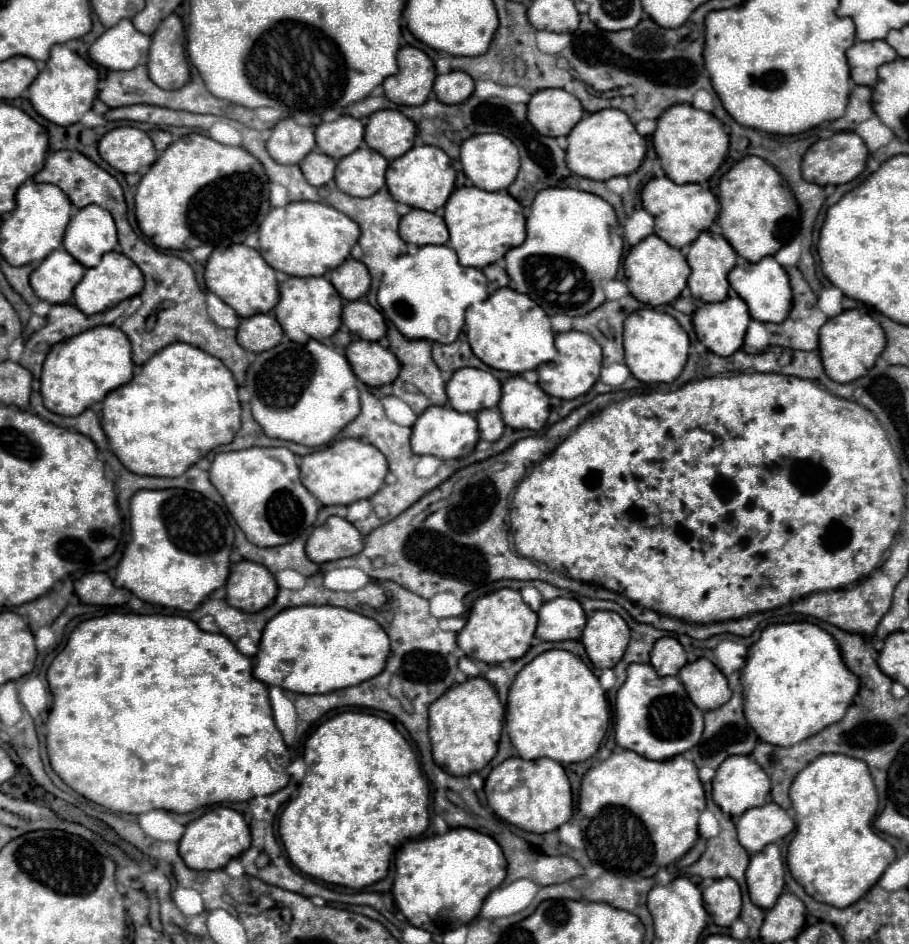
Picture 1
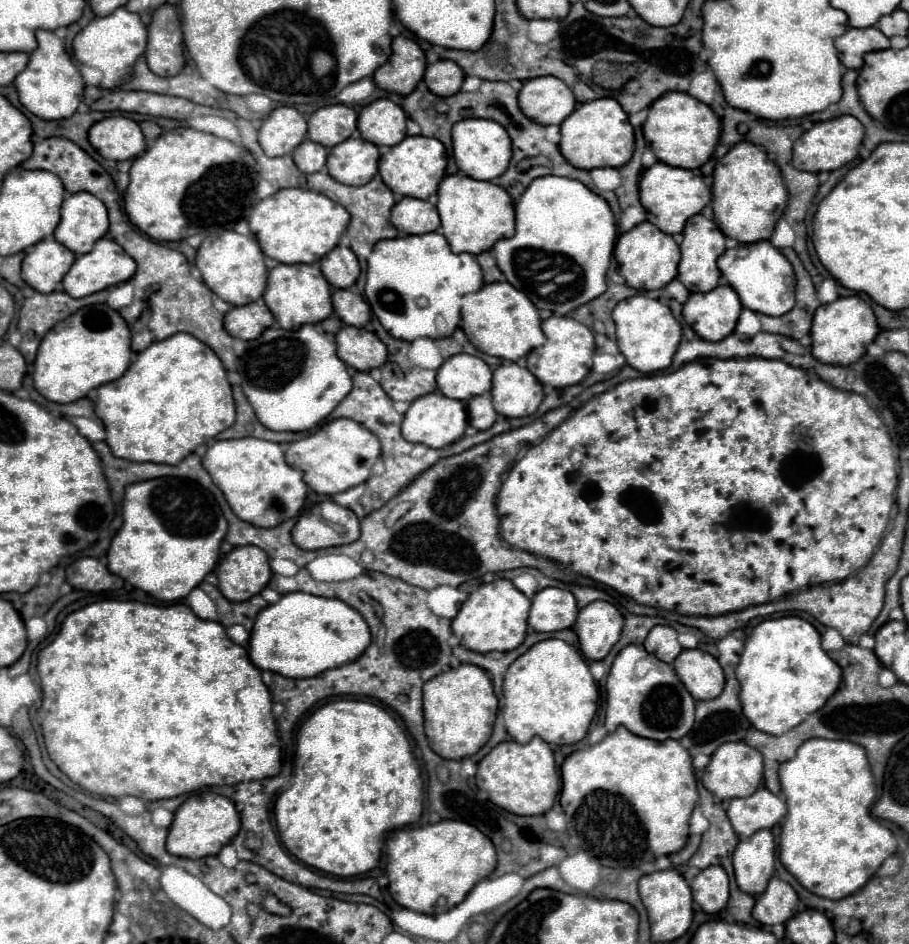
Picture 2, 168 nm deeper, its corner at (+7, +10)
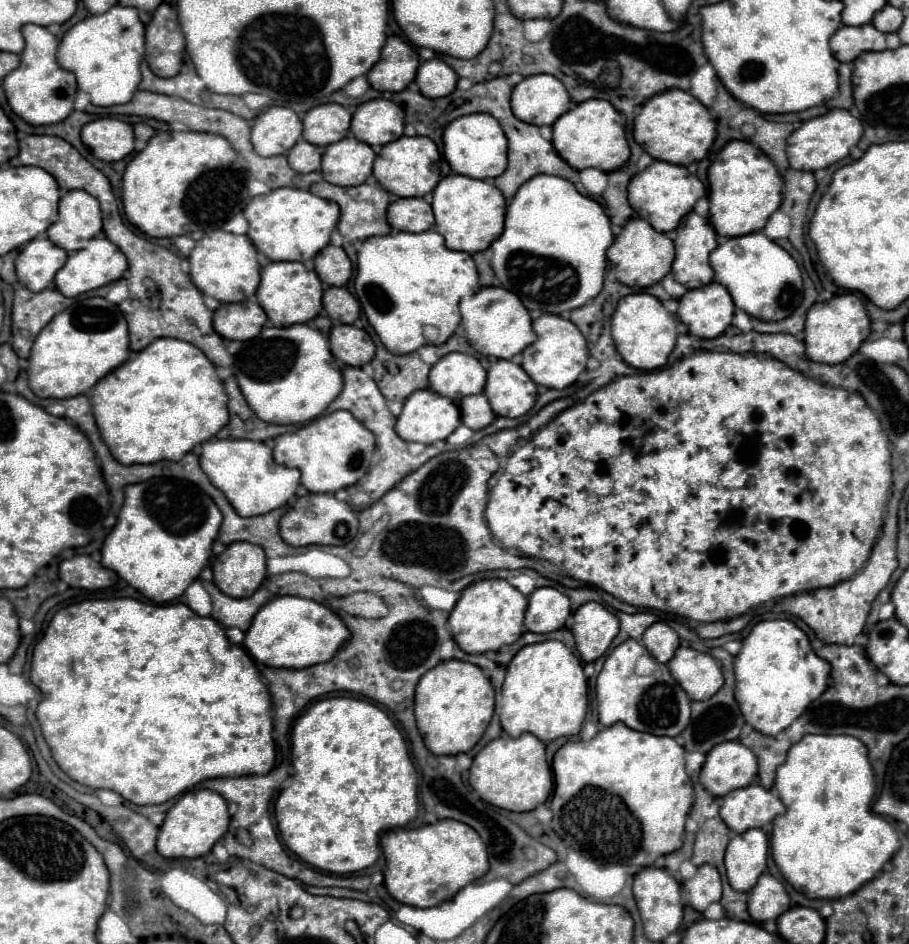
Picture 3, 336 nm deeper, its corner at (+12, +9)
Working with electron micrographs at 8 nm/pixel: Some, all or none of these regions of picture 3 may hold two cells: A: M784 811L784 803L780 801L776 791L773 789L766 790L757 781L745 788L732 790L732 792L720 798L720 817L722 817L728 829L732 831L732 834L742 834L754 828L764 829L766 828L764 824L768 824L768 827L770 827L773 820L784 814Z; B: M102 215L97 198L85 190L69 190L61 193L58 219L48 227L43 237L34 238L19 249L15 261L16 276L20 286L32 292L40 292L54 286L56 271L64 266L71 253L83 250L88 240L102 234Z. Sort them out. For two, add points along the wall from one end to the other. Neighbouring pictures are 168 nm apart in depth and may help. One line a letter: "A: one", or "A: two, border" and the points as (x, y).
A: one
B: two, border (44, 236), (47, 236), (69, 254)

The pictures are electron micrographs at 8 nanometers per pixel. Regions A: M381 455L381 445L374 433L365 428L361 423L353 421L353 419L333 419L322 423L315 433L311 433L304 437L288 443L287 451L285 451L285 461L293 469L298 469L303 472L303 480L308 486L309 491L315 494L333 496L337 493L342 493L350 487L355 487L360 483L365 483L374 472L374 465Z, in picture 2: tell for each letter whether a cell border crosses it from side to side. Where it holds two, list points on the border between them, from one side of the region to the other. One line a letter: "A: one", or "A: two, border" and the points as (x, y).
A: one

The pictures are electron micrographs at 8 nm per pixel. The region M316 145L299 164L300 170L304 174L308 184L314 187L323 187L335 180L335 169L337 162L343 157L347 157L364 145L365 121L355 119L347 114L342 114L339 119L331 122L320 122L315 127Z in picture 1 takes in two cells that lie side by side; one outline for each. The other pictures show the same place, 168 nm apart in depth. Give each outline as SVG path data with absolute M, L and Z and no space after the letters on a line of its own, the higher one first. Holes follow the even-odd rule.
M345 113L334 121L320 122L315 129L315 148L336 162L364 145L365 121Z
M317 149L312 150L299 164L308 184L323 187L335 180L337 162Z

